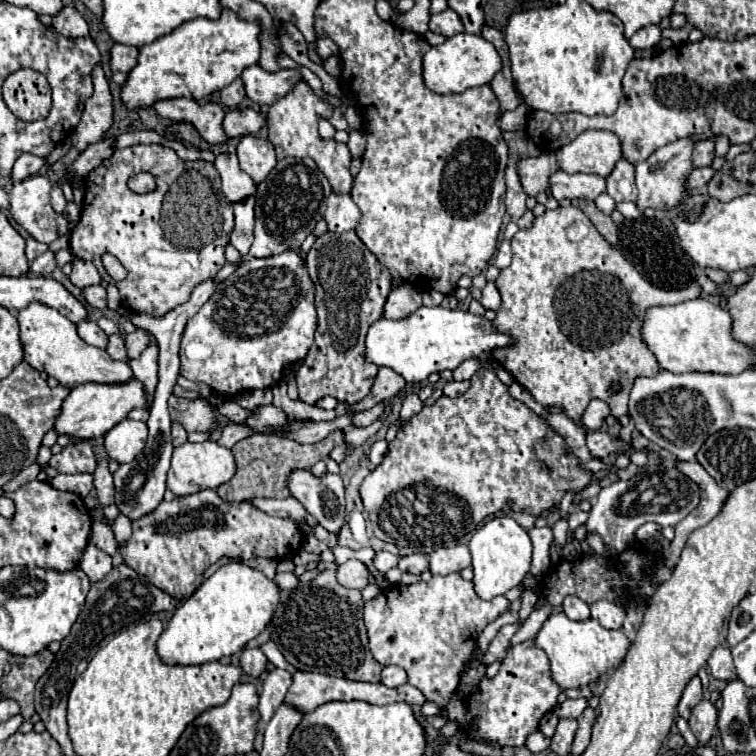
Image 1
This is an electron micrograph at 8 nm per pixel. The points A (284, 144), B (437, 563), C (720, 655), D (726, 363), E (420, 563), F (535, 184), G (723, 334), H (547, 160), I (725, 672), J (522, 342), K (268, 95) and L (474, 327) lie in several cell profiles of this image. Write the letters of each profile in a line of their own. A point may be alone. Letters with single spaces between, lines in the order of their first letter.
A
B
C I
D G
E
F H
J
K
L

